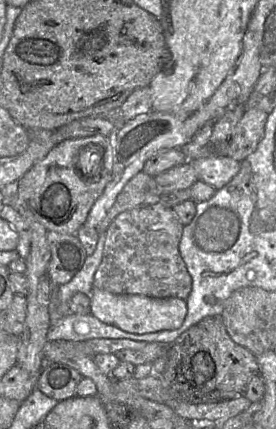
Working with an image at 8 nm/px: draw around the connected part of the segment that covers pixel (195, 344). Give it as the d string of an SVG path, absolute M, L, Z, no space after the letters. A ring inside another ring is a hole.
M209 316L183 332L167 351L168 362L161 375L163 388L173 399L206 404L243 396L250 380L260 374L256 355L229 336L219 316Z

